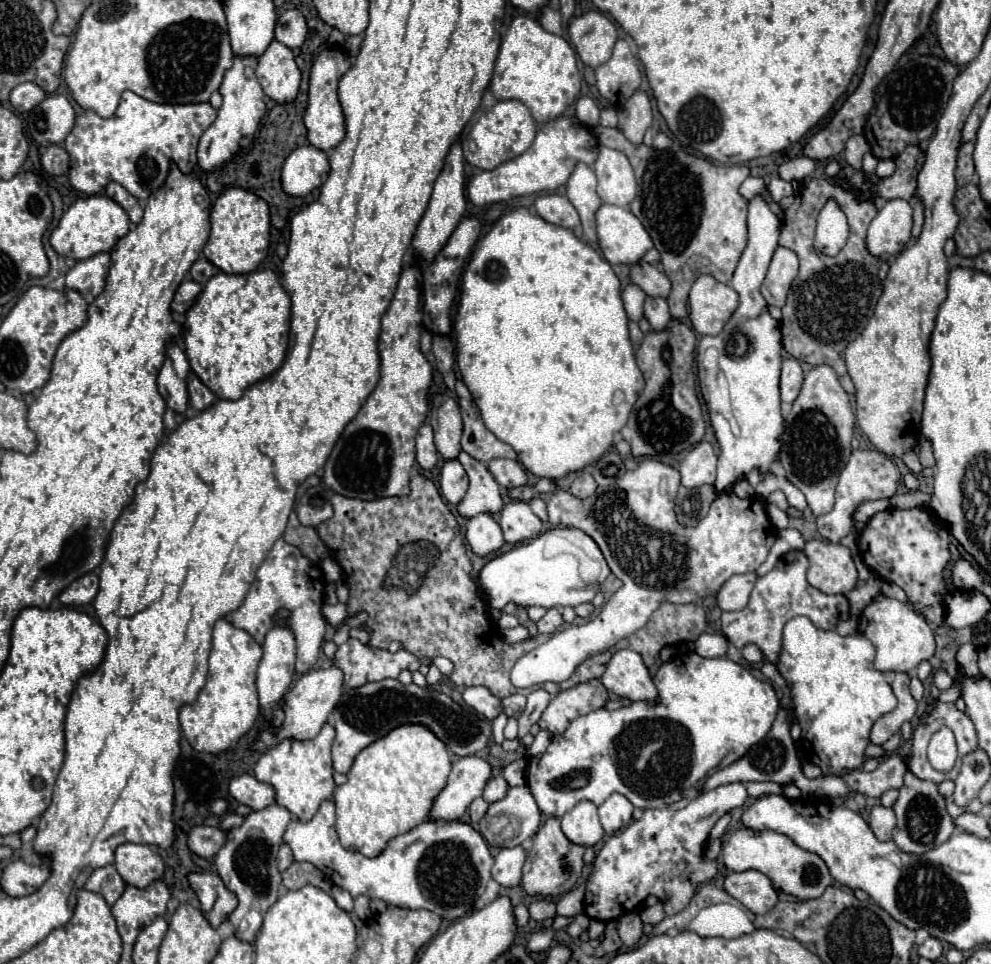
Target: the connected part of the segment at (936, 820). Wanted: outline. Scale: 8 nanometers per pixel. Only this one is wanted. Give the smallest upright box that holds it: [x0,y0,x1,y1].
[892,768,956,854]

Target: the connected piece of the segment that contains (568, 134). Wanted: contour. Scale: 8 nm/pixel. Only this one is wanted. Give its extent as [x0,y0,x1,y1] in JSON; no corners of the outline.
[468,116,598,206]

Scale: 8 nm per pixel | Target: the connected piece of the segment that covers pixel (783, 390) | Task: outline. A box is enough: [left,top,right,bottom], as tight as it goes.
[780,358,804,404]

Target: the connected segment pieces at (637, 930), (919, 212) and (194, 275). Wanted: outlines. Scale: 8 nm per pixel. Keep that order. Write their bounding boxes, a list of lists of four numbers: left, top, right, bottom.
[[618,912,642,948],[912,198,924,238],[188,256,220,284]]

